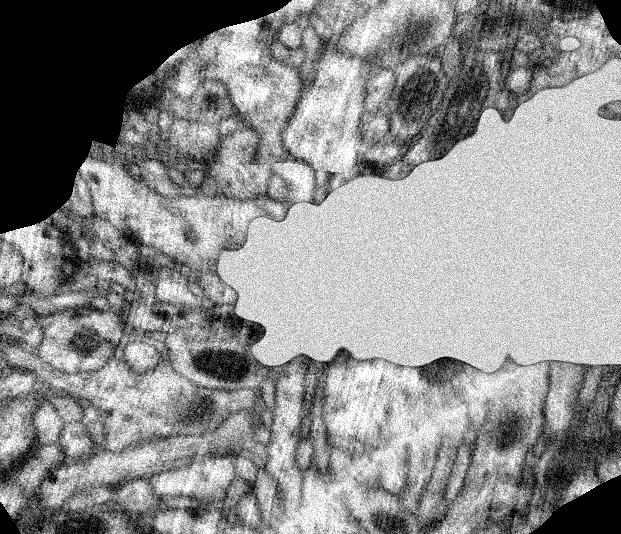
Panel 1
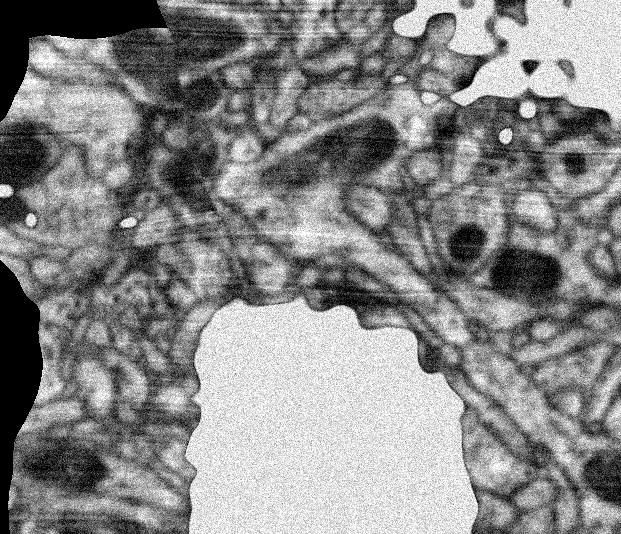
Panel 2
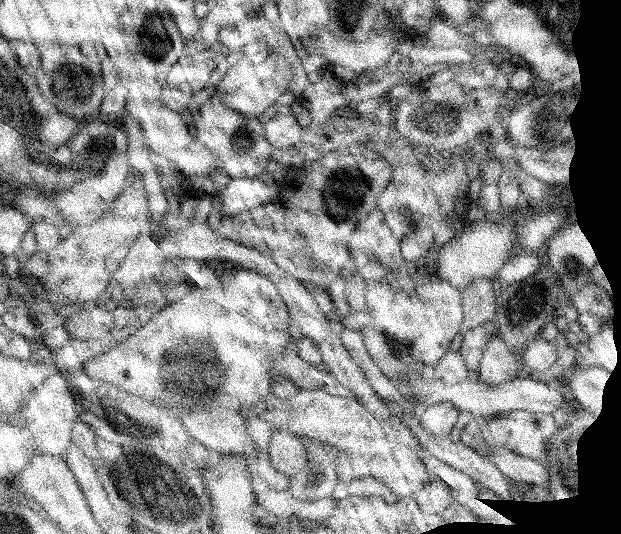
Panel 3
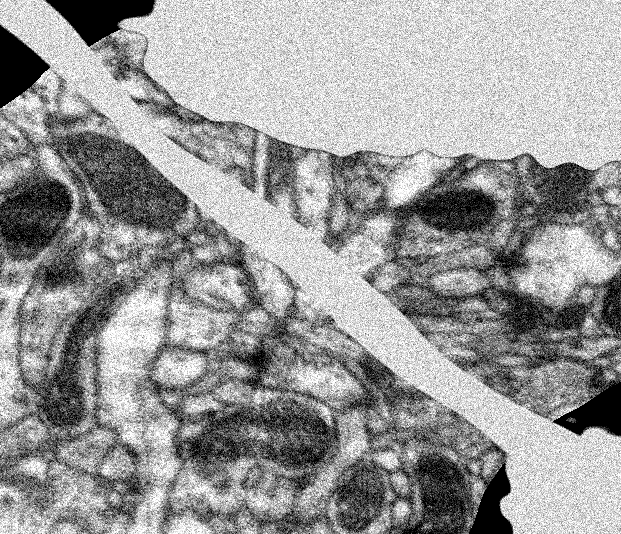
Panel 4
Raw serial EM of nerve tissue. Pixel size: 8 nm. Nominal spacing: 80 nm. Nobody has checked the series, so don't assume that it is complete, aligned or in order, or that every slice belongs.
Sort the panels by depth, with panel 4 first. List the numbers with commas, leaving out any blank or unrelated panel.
4, 3, 1, 2

